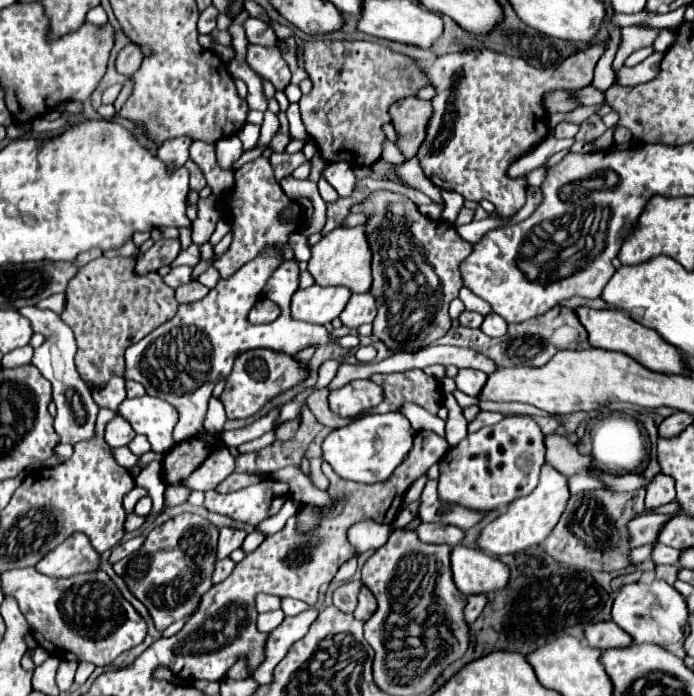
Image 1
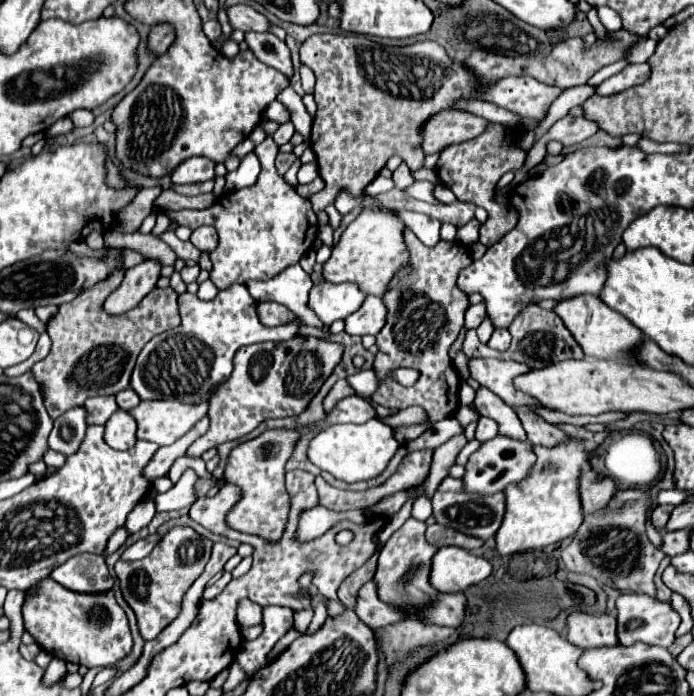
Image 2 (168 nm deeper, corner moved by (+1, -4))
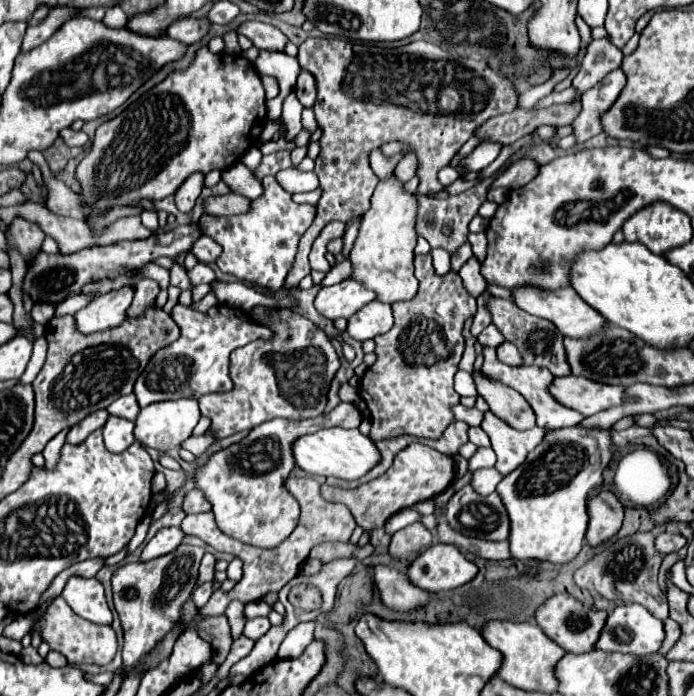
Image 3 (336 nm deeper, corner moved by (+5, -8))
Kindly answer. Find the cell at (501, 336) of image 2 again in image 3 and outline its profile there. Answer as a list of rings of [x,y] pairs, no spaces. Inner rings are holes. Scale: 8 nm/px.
[[[507,341],[497,347],[497,357],[499,357],[501,363],[511,365],[511,367],[521,367],[523,365],[523,357],[517,351],[517,347],[513,343],[507,343]]]

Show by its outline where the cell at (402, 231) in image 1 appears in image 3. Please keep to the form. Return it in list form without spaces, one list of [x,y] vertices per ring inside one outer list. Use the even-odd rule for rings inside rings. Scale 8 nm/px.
[[[415,255],[415,277],[419,279],[415,299],[393,305],[395,325],[391,331],[375,337],[377,363],[365,371],[359,383],[359,393],[371,411],[371,439],[387,439],[403,433],[437,439],[447,423],[453,421],[451,405],[459,403],[459,395],[453,389],[453,377],[459,371],[459,361],[465,349],[461,335],[463,323],[477,311],[475,297],[471,297],[463,287],[459,273],[449,271],[445,277],[437,277],[431,255]]]

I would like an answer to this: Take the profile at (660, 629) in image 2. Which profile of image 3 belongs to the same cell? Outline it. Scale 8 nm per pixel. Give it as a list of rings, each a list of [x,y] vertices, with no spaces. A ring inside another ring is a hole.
[[[629,603],[629,605],[617,605],[607,621],[605,627],[595,643],[597,649],[609,651],[609,653],[631,653],[631,655],[651,655],[655,653],[661,643],[663,643],[665,631],[663,631],[663,621],[655,619],[643,605]]]

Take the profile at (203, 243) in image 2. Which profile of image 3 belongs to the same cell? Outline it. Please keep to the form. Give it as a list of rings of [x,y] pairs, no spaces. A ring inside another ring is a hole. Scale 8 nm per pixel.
[[[203,235],[199,241],[195,241],[191,253],[193,253],[201,263],[215,263],[217,257],[221,255],[221,245],[215,243],[211,237]]]

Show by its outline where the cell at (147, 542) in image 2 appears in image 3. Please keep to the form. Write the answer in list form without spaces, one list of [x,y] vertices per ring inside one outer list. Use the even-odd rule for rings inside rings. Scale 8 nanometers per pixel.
[[[163,527],[145,547],[141,553],[141,561],[151,561],[157,559],[159,555],[167,555],[171,551],[175,551],[181,541],[185,539],[185,533],[181,531],[181,527]]]

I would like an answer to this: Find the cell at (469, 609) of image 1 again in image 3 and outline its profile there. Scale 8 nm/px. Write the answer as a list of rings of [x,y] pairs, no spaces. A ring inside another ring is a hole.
[[[375,565],[375,583],[381,591],[381,599],[387,607],[399,609],[399,611],[413,611],[419,605],[427,603],[429,593],[423,593],[413,583],[409,583],[407,575],[395,567],[389,565]]]

